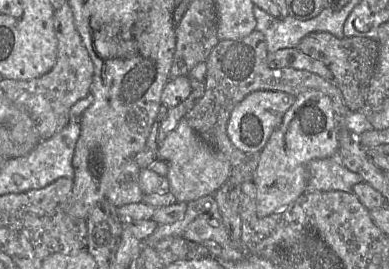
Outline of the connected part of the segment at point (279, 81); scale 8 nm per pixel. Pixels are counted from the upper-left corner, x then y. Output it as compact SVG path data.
M253 31L241 40L223 40L212 49L206 60L205 92L199 102L184 116L196 134L216 152L221 153L232 167L243 163L247 154L231 142L227 125L232 110L254 91L281 91L296 97L316 90L330 98L337 118L345 118L351 111L344 104L341 92L331 81L307 70L294 68L272 69L267 64L267 45L260 31Z

